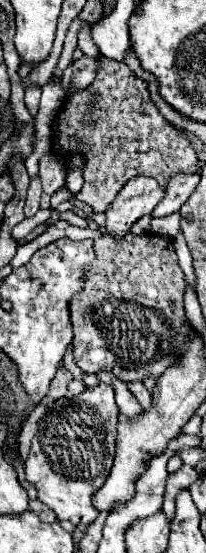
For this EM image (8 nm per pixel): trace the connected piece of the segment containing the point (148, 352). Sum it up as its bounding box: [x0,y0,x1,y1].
[69,232,189,382]

